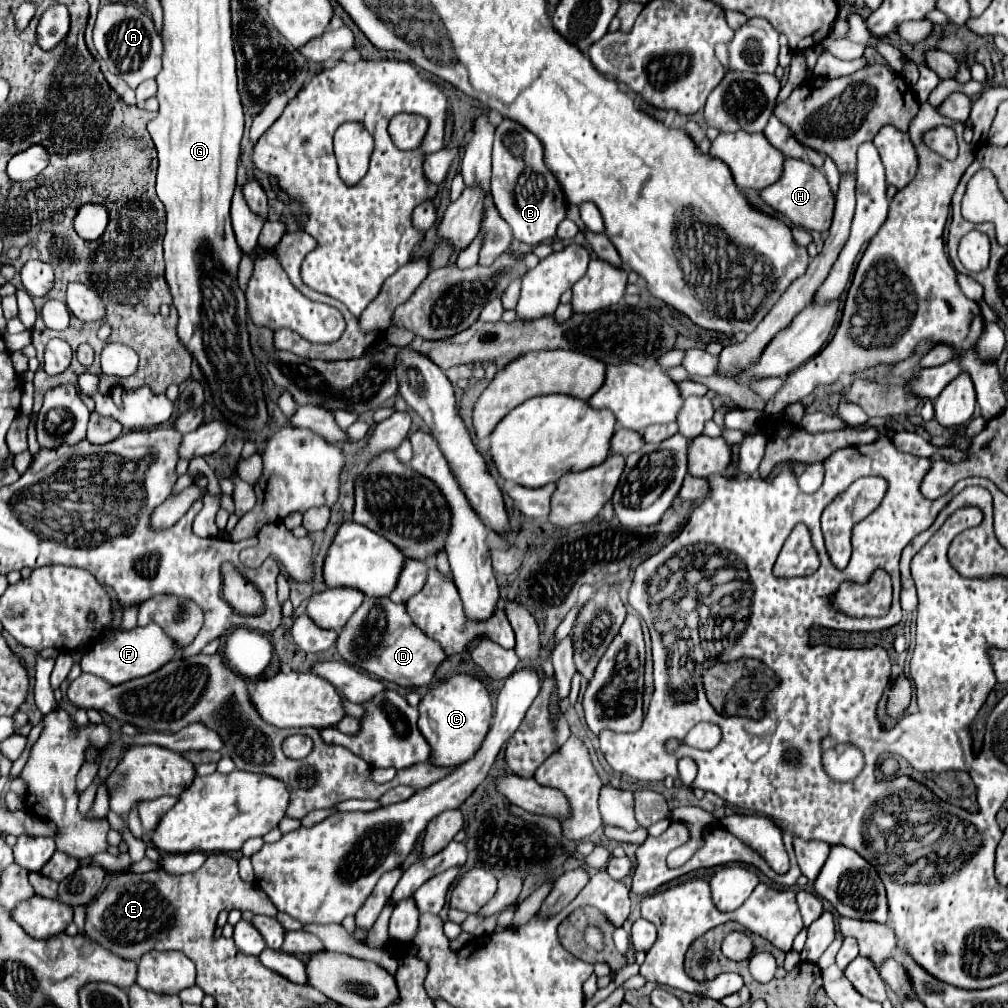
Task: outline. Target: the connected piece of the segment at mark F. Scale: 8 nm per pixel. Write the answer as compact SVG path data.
M147 625L147 627L135 627L133 631L113 633L105 637L103 641L95 641L91 649L83 653L81 669L83 673L97 675L105 679L109 685L121 685L125 681L131 681L135 677L149 675L163 667L169 659L175 657L175 645L173 641L159 629L159 625Z

